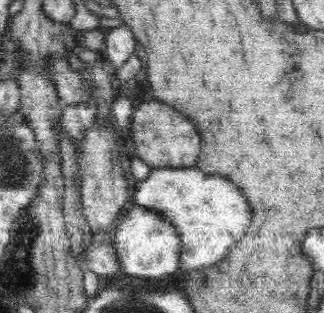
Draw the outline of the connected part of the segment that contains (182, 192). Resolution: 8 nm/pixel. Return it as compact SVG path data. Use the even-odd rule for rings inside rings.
M153 168L146 180L132 183L131 204L158 211L162 220L174 226L182 243L182 268L188 270L210 268L220 262L244 236L252 216L252 210L236 184L196 168Z

